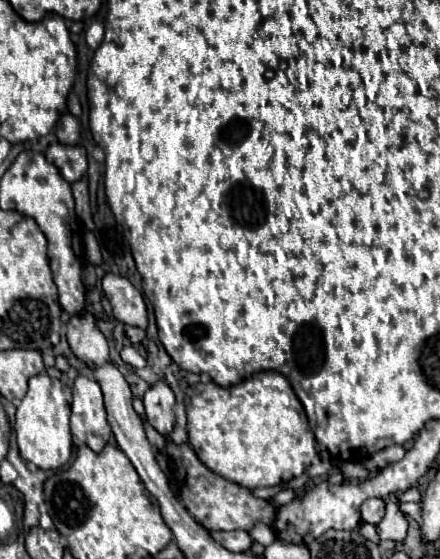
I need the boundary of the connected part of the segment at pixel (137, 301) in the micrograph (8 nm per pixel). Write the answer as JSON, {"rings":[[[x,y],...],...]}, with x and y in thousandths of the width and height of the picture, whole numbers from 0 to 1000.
{"rings":[[[243,488],[234,496],[234,521],[239,531],[248,531],[257,567],[266,574],[298,585],[334,589],[334,549],[325,528],[284,496]]]}

